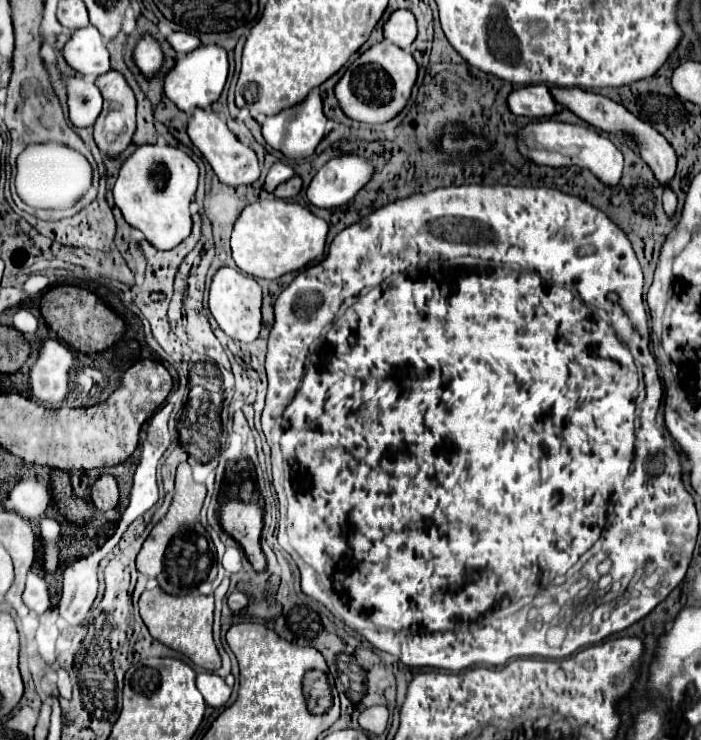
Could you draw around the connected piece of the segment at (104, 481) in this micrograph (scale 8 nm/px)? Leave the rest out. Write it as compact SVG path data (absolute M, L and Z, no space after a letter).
M105 473L91 485L91 501L99 511L115 509L119 503L119 485L113 475Z

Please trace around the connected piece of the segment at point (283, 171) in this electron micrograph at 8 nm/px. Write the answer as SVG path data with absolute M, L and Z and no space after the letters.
M273 163L273 167L269 169L267 173L267 179L265 179L265 191L275 191L275 187L287 179L291 179L295 175L295 171L283 163Z

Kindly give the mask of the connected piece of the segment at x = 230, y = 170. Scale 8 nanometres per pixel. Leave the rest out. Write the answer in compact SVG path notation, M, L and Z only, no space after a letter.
M195 109L193 117L189 119L187 133L189 133L193 145L203 153L203 157L207 159L207 163L211 165L211 169L215 171L219 181L223 181L227 185L235 185L235 187L237 185L249 185L249 183L257 181L261 169L259 169L255 151L251 147L247 147L247 145L241 145L241 141L229 131L225 121L221 121L215 115L215 111L211 111L211 109Z

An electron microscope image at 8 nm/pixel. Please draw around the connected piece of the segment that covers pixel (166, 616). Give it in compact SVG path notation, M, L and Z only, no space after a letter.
M155 587L151 591L143 591L139 609L149 633L159 643L183 653L203 669L217 671L221 667L221 657L211 635L213 595L169 595L161 587Z

